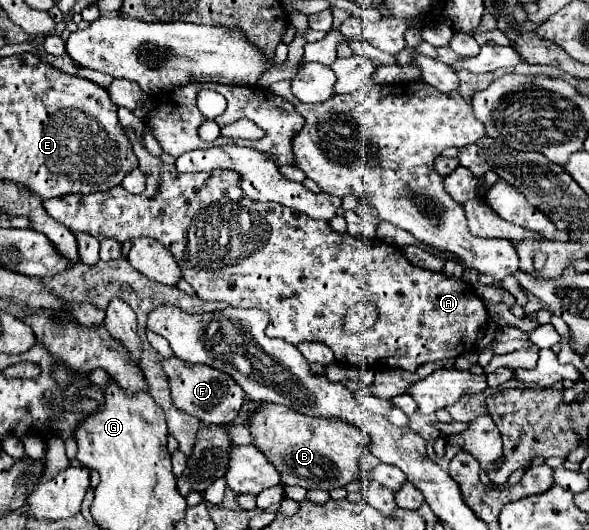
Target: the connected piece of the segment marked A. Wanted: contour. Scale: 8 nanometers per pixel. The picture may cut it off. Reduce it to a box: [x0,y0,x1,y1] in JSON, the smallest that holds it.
[44,129,488,371]

